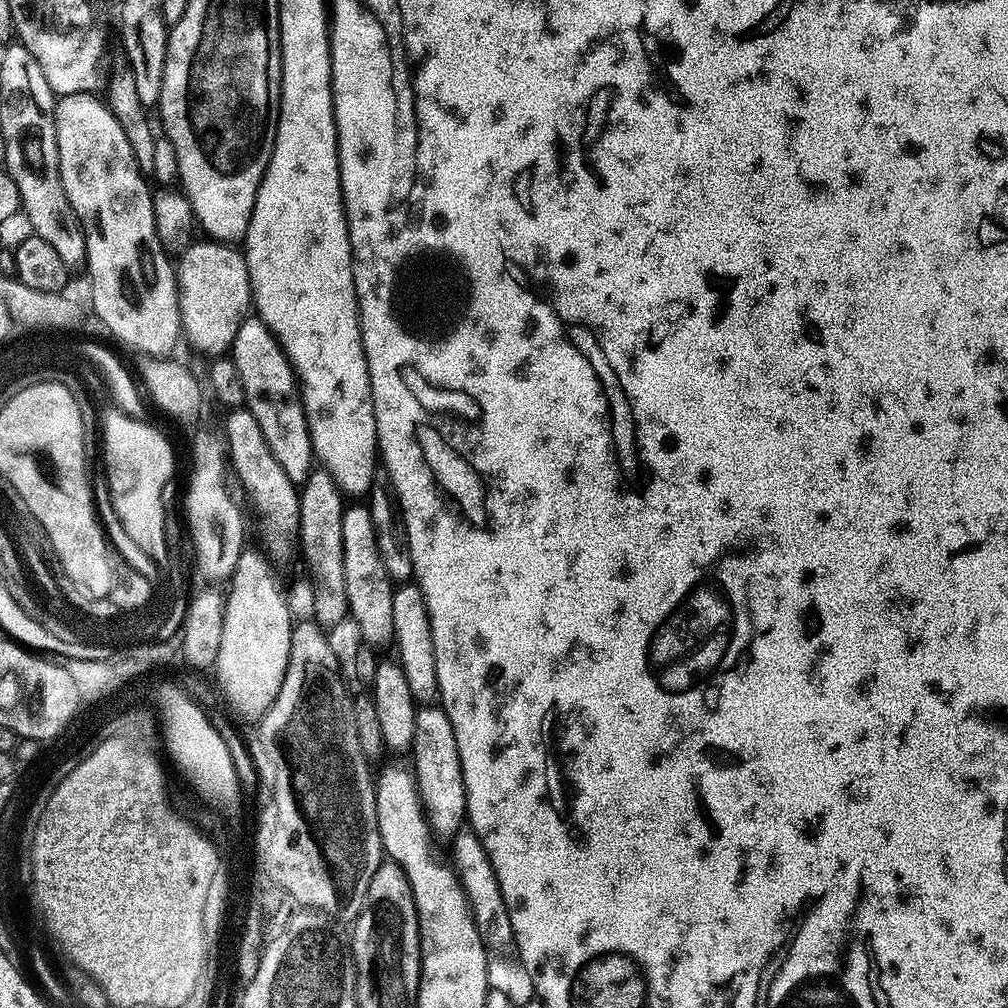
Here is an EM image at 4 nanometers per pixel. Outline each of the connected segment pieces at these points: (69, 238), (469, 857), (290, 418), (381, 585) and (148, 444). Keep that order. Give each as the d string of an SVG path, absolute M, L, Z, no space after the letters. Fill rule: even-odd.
M6 140L6 158L3 163L16 183L20 185L20 195L26 201L27 207L28 204L32 207L28 212L28 224L32 227L29 229L35 236L50 242L50 246L54 246L58 258L62 258L62 262L69 270L83 269L88 263L88 247L84 241L85 229L81 228L80 219L74 214L74 210L62 190L58 152L54 152L54 164L42 162L36 168L30 168L30 166L18 168L18 164L9 164L14 162L14 156L24 158L24 148L22 148L22 144L12 144L10 140ZM39 204L44 208L36 208Z
M471 827L461 828L451 837L450 844L453 860L451 863L454 865L457 878L460 879L460 888L468 899L468 911L472 913L476 929L484 943L484 950L488 954L488 986L508 995L516 1005L522 1006L527 1000L533 999L532 979L520 960L520 953L516 951L514 930L510 926L510 914L506 910L502 890L498 886L498 874L494 874L494 866L490 866L490 858Z
M245 318L238 326L238 334L234 334L230 359L234 366L238 366L244 403L262 429L262 438L266 438L270 454L278 458L278 466L286 470L293 484L303 485L309 472L313 471L314 457L304 404L300 400L298 381L288 356L280 348L276 336L259 318Z
M345 507L342 518L342 550L344 551L344 577L346 578L348 610L350 619L360 628L361 641L368 646L391 645L394 640L391 601L394 584L388 579L386 566L382 566L374 526L367 507Z
M114 410L104 416L104 471L109 497L123 529L139 545L139 549L159 566L170 558L170 547L165 540L162 490L173 483L172 471L176 456L168 440L152 424L127 416L124 410Z

